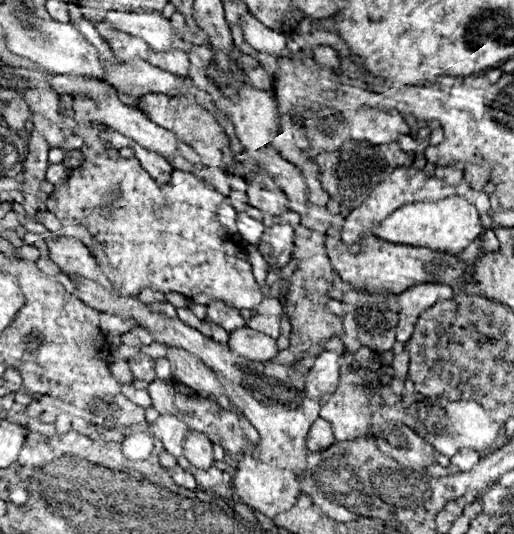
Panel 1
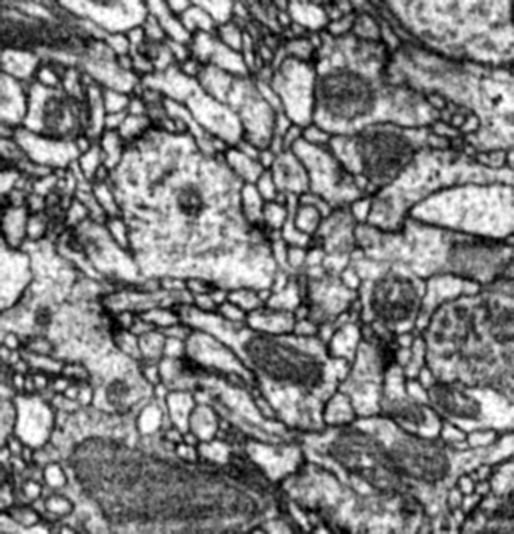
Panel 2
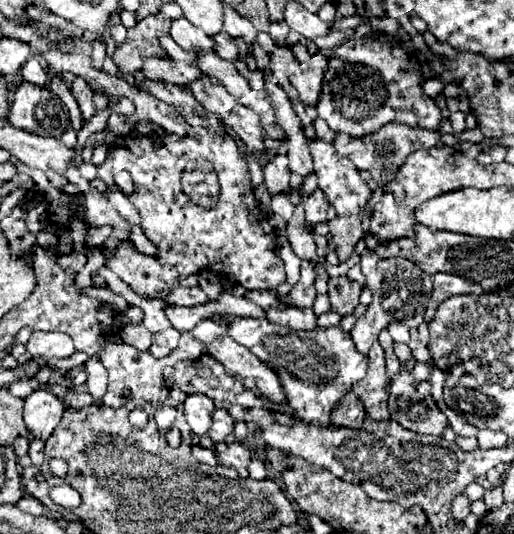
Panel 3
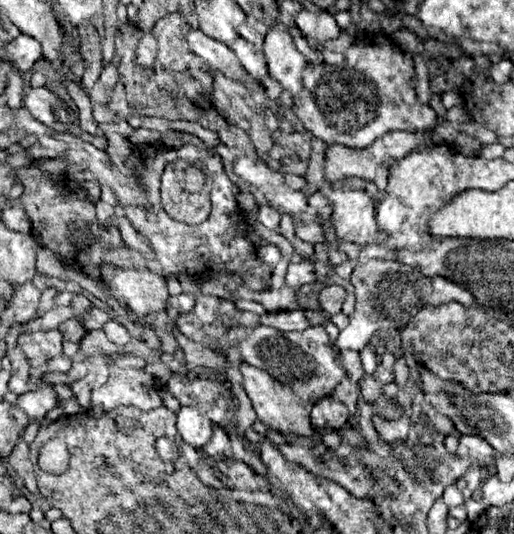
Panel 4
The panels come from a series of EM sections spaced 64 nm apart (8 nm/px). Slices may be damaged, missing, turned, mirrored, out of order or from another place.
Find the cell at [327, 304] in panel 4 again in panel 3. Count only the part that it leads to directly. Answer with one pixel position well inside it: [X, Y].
[344, 295]

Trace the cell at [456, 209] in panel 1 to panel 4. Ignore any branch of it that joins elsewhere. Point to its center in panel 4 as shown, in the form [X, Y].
[512, 212]

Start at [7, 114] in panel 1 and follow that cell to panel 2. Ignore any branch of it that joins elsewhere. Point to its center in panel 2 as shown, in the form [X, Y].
[72, 82]

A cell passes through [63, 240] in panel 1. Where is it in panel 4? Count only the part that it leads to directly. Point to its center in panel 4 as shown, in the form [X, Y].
[146, 292]

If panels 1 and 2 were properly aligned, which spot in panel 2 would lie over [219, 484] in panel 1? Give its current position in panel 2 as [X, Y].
[221, 455]

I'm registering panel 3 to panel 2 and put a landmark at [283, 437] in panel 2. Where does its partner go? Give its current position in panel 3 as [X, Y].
[292, 440]

